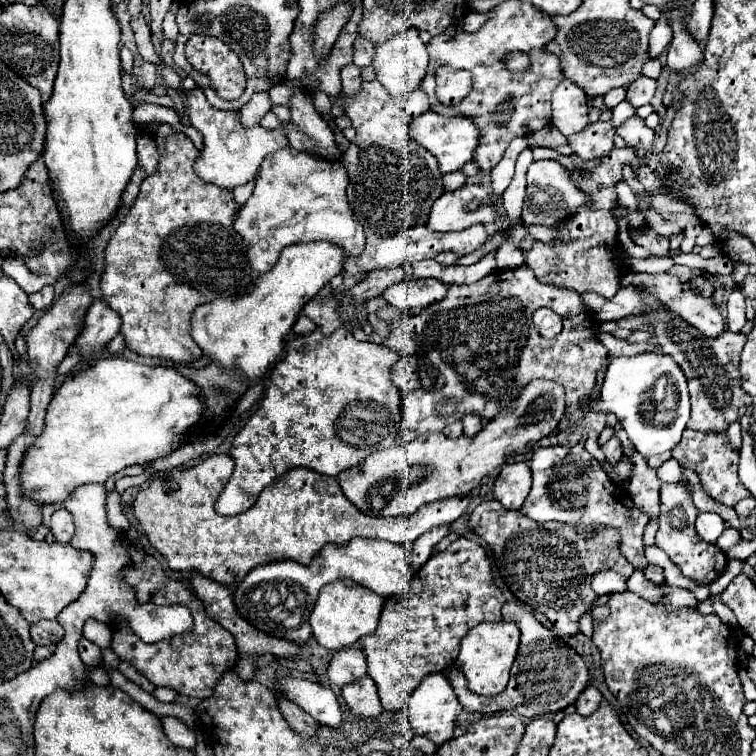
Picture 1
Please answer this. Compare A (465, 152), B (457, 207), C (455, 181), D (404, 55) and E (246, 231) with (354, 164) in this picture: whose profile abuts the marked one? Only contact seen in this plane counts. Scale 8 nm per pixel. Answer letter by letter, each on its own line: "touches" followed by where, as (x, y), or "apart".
A: touches (423, 146)
B: touches (448, 231)
C: touches (442, 184)
D: touches (391, 94)
E: touches (352, 210)

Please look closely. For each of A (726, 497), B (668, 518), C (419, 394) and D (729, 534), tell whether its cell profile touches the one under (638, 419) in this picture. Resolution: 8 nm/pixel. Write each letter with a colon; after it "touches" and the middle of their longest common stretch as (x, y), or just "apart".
A: touches (681, 438)
B: apart
C: touches (587, 399)
D: apart

